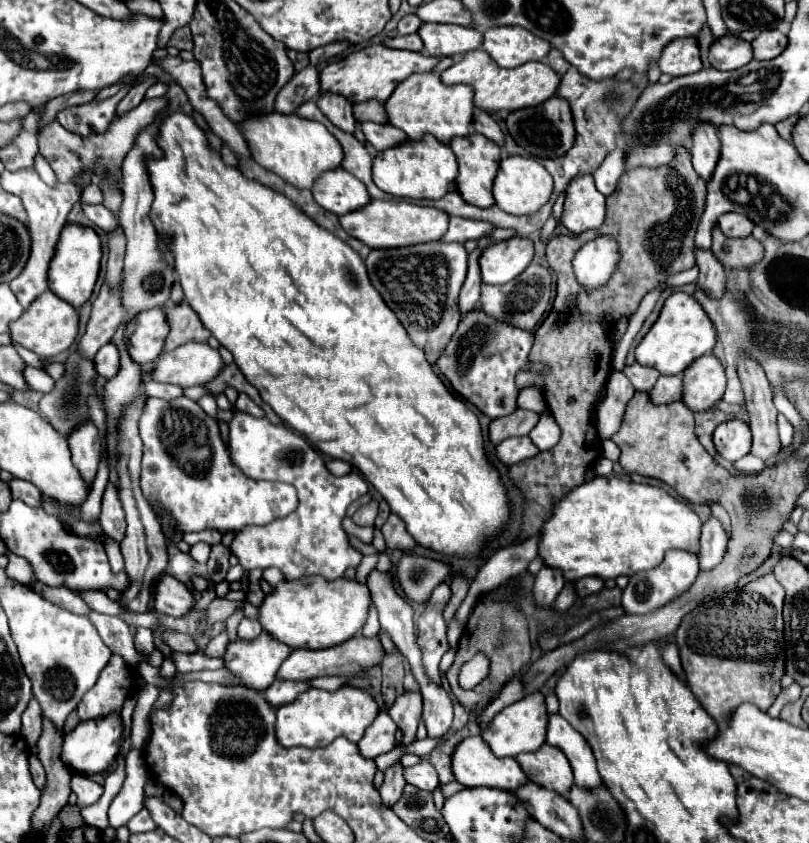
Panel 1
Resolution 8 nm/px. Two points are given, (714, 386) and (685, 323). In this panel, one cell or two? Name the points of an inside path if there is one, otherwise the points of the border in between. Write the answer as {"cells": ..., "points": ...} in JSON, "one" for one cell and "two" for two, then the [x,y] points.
{"cells":"two","points":[[681,375],[695,360],[699,360],[699,358],[703,357],[704,355],[713,354]]}

